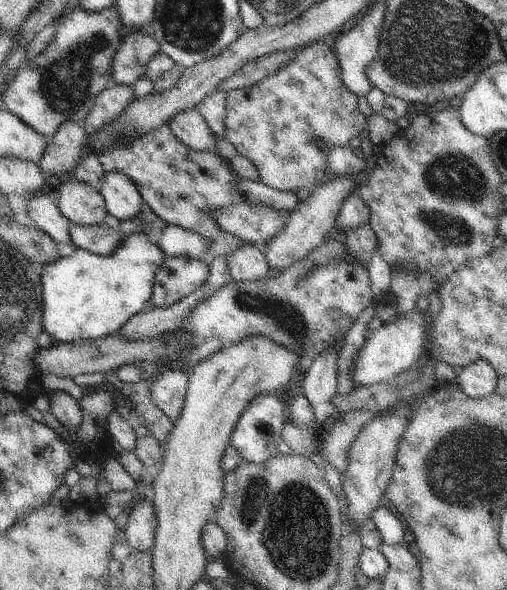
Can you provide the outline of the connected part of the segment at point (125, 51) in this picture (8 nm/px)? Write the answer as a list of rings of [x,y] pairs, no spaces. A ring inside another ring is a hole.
[[[137,31],[124,37],[117,54],[113,56],[112,84],[135,84],[145,77],[149,62],[161,52],[159,42],[151,32]]]

